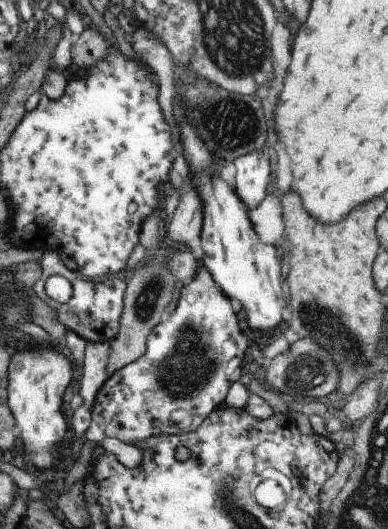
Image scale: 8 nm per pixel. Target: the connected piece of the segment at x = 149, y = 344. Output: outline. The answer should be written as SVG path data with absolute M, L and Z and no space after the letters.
M199 255L197 259L198 268L194 278L178 286L173 300L173 314L167 320L152 326L141 356L110 373L98 388L92 401L90 422L85 430L86 434L82 436L86 442L94 444L89 464L102 456L100 442L104 438L117 438L124 444L134 442L136 446L138 442L160 434L166 436L196 430L210 411L224 400L228 387L240 376L240 370L248 358L244 358L246 338L234 316L238 310L230 298L226 298L222 290L218 290Z

